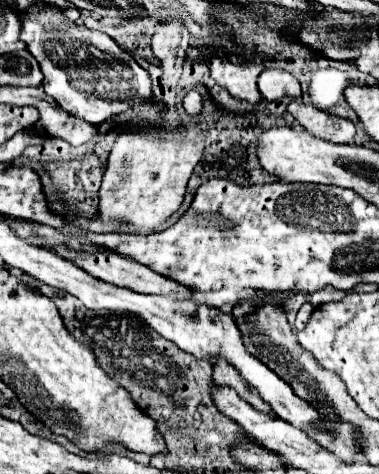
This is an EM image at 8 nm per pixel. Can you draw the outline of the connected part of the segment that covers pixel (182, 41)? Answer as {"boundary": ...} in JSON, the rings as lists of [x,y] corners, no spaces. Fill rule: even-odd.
{"boundary":[[[158,22],[152,36],[152,50],[162,58],[162,72],[166,84],[176,84],[182,74],[182,62],[190,46],[190,32],[184,22]]]}

